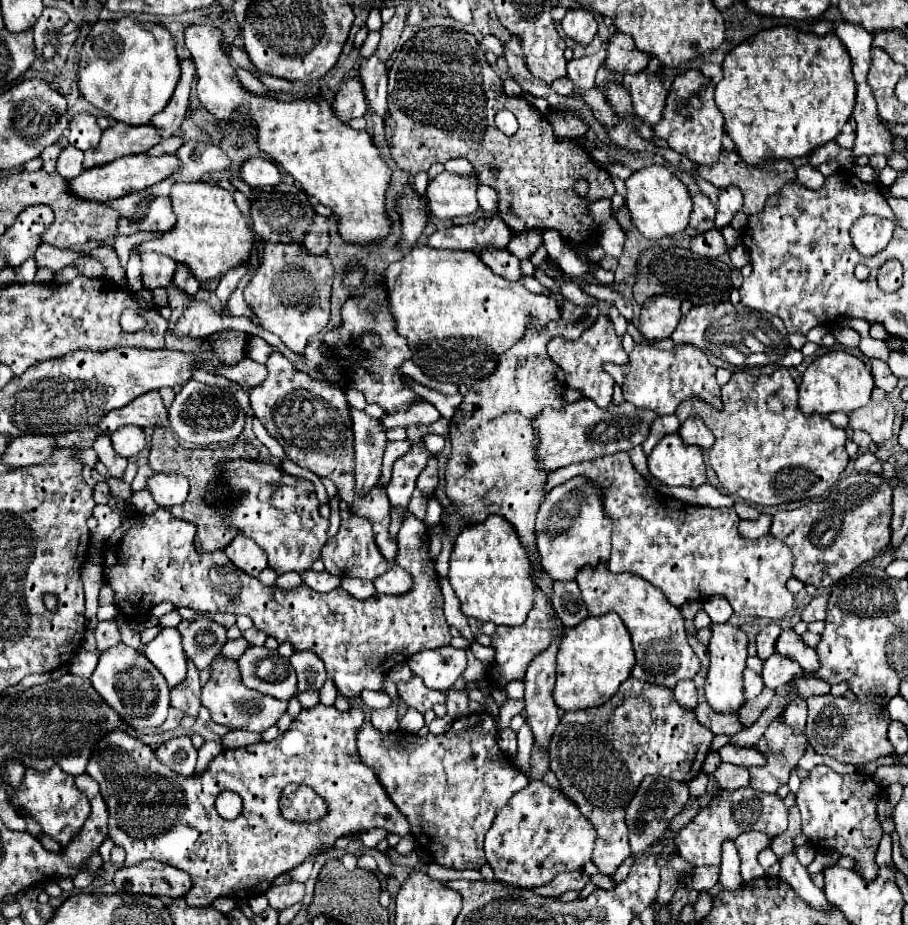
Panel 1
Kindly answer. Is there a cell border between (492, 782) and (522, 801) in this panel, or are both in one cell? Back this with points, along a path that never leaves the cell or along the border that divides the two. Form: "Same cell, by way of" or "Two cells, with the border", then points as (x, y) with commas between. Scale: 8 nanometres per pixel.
Two cells, with the border (487, 863), (483, 848), (486, 833), (491, 829), (498, 811), (504, 805), (507, 805), (507, 802), (514, 793), (526, 787), (529, 782)

